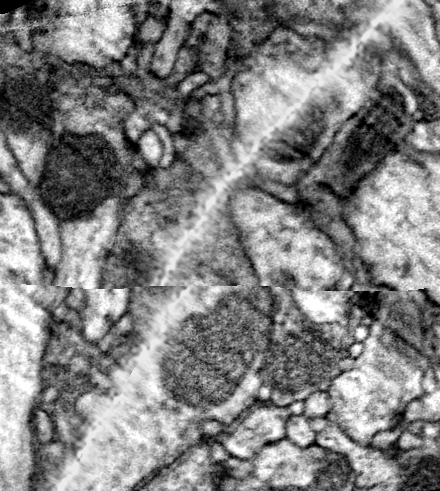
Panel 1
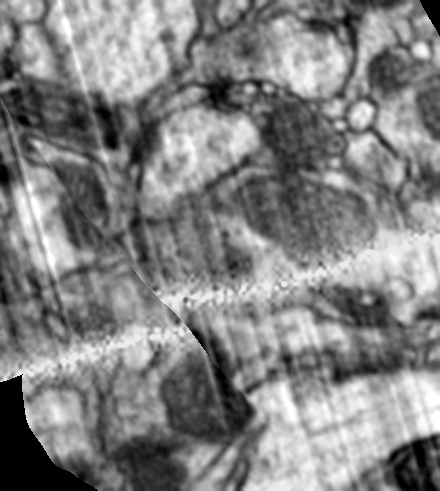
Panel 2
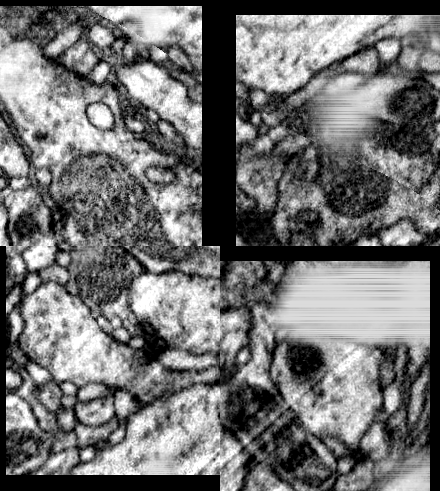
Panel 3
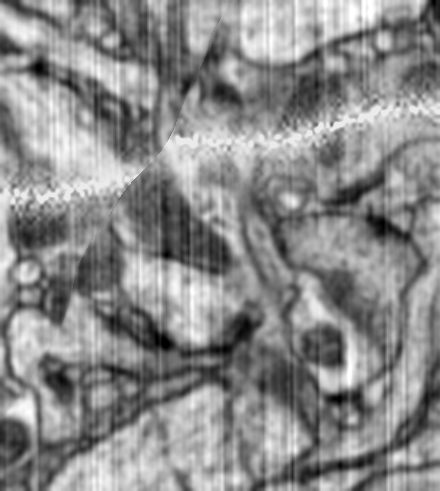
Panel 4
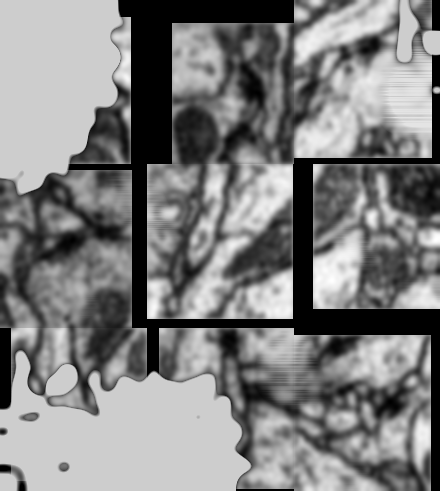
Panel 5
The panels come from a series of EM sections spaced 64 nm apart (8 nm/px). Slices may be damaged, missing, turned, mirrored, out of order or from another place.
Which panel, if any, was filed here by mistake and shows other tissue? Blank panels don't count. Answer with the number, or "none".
none

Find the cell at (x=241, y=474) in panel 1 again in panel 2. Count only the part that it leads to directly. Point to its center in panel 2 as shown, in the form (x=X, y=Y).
(x=417, y=170)

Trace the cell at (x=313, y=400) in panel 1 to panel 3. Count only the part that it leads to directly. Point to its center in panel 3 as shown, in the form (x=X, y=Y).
(x=58, y=273)

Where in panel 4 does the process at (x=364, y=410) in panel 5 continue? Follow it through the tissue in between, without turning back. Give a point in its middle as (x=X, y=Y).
(x=77, y=394)

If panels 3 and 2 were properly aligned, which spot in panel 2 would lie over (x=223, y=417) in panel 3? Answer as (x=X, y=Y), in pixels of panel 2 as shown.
(x=121, y=105)

